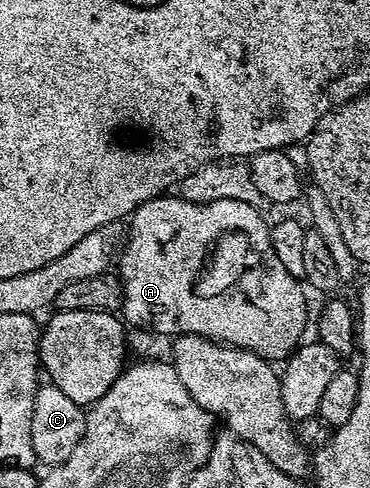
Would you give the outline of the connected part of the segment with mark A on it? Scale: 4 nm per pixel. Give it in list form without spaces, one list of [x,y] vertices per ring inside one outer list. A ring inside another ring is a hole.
[[[164,194],[155,196],[149,202],[145,202],[136,208],[129,217],[129,223],[125,228],[125,239],[121,245],[121,251],[117,256],[117,275],[123,283],[123,302],[121,316],[132,329],[148,328],[159,336],[174,338],[176,336],[203,336],[207,340],[214,340],[224,346],[244,348],[250,352],[256,352],[268,362],[282,361],[291,355],[299,347],[304,339],[303,327],[307,324],[307,296],[303,293],[304,285],[277,259],[271,241],[271,229],[268,221],[263,221],[264,213],[258,208],[249,206],[249,202],[237,202],[233,198],[221,198],[213,202],[198,204],[189,202],[178,194]]]

